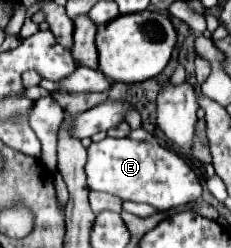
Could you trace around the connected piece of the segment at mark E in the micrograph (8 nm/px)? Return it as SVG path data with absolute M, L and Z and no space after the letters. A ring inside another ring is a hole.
M106 137L104 141L92 143L88 147L88 161L84 169L88 177L88 189L116 195L122 201L148 203L158 211L186 205L200 199L202 195L202 185L188 163L158 143L138 143L132 139Z

